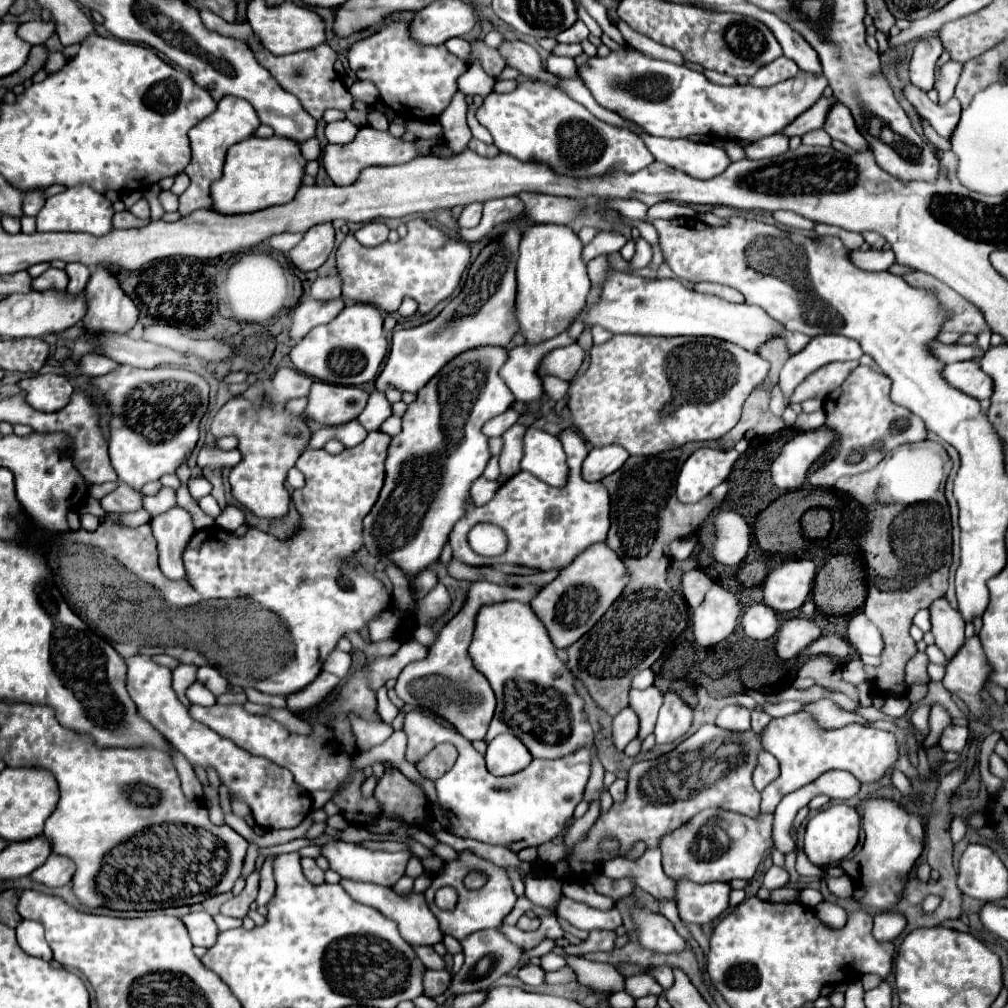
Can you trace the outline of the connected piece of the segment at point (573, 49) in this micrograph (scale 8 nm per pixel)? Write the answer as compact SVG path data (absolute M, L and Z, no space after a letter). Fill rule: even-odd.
M556 45L554 49L554 55L562 55L562 57L578 57L582 53L582 47L580 45Z

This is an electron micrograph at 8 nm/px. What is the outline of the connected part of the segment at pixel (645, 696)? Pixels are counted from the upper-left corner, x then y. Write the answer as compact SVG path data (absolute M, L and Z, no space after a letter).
M654 685L644 691L638 689L630 691L630 707L636 711L640 719L640 731L638 731L640 741L644 741L654 731L660 705L662 705L662 693Z

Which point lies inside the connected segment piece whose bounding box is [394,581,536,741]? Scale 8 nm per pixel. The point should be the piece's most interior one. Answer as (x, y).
(446, 682)

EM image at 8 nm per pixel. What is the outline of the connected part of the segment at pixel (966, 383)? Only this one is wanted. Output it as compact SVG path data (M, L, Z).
M958 361L942 369L942 377L966 395L974 399L988 399L992 395L992 379L980 369L978 361Z

